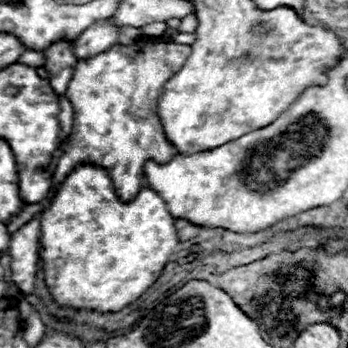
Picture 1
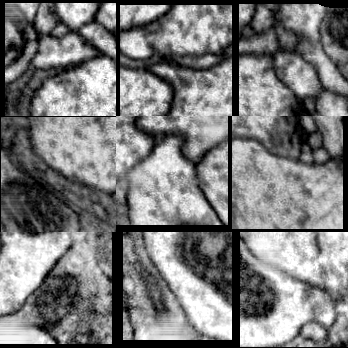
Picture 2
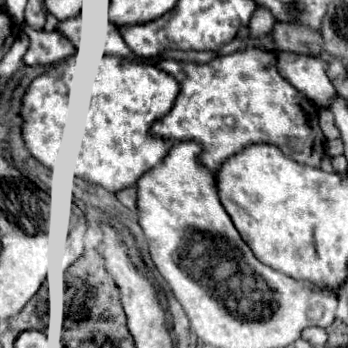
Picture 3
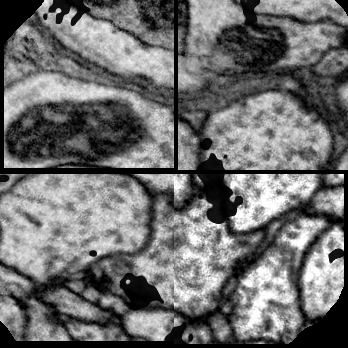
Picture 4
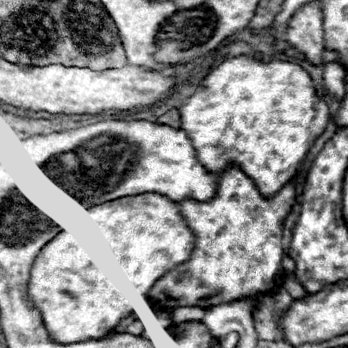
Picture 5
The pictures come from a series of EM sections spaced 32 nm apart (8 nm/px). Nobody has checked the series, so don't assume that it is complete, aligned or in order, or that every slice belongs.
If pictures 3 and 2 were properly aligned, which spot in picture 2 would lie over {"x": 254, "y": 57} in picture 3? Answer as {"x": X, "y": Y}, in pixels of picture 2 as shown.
{"x": 254, "y": 60}

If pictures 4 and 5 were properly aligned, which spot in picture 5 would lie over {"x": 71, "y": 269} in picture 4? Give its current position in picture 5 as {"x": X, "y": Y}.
{"x": 125, "y": 315}

